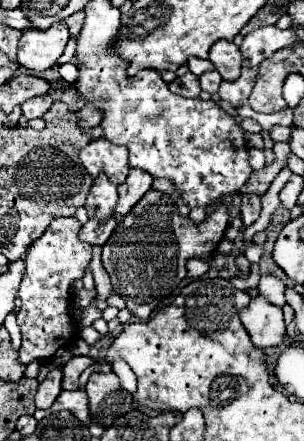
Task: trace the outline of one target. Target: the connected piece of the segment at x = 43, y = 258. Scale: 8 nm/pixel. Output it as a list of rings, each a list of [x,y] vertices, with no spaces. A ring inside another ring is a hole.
[[[55,217],[45,233],[33,241],[25,257],[25,275],[19,285],[21,309],[17,313],[17,323],[21,327],[23,345],[19,349],[19,361],[29,365],[31,361],[51,359],[59,347],[67,347],[73,337],[73,319],[69,315],[71,307],[71,287],[73,281],[85,275],[91,263],[93,247],[81,243],[77,233],[81,223],[77,217]]]

